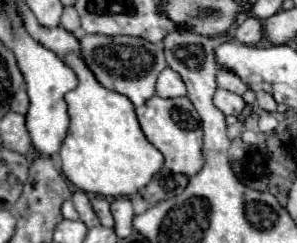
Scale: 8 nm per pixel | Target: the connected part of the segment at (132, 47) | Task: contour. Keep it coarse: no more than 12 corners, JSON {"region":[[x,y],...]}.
{"region":[[80,37],[96,79],[136,107],[166,67],[160,43]]}

